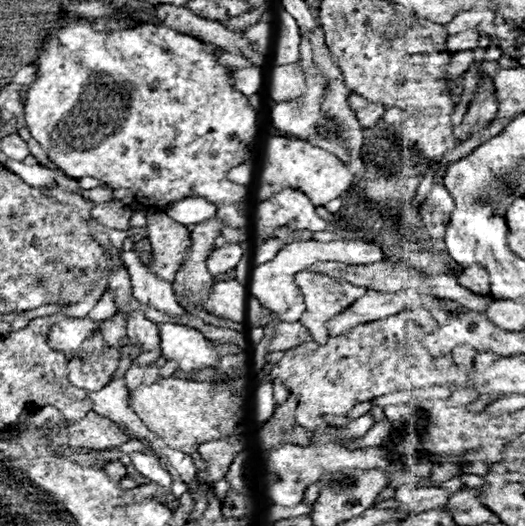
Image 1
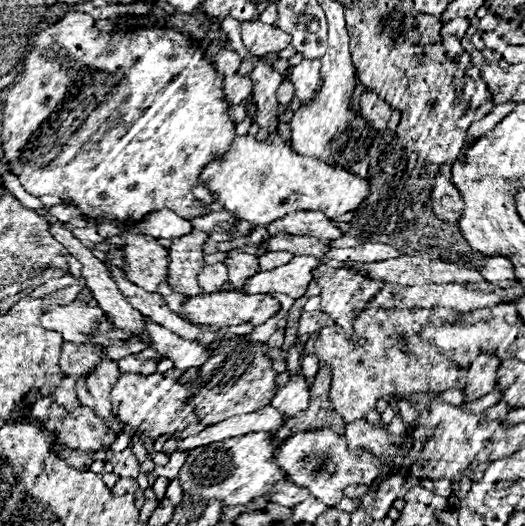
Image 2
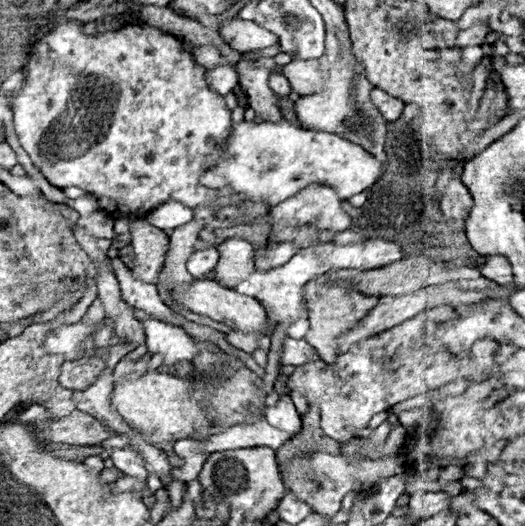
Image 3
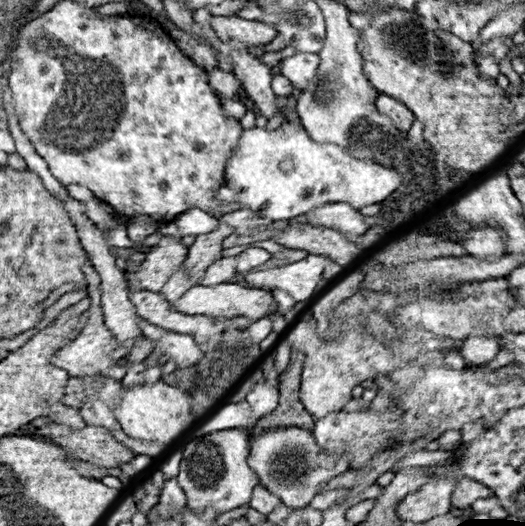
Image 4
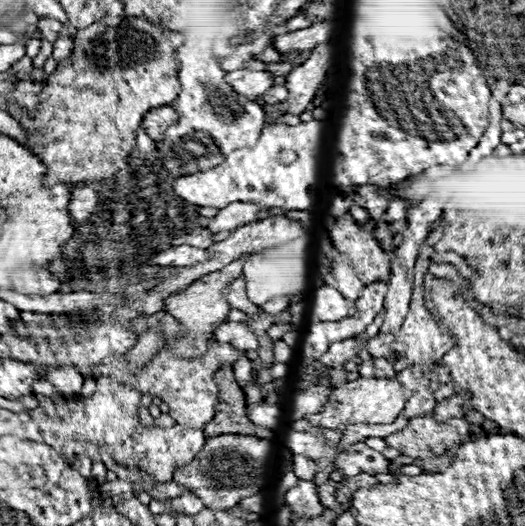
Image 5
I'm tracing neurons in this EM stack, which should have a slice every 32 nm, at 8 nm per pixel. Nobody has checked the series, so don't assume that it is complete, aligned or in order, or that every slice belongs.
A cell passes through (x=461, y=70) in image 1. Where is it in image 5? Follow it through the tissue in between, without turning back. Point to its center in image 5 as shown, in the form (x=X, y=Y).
(x=62, y=47)

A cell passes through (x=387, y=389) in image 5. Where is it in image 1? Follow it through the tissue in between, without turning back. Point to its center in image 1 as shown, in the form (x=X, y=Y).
(x=184, y=413)

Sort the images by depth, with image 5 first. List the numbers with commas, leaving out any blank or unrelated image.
5, 4, 2, 3, 1

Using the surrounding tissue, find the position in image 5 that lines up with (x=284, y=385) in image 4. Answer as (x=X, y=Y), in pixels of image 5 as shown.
(x=238, y=400)

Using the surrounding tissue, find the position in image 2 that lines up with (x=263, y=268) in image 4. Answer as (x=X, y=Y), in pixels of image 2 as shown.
(x=254, y=273)

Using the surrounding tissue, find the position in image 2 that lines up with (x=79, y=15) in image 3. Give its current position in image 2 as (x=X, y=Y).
(x=88, y=11)

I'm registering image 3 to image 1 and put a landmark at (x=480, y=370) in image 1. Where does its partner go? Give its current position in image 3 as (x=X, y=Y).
(x=498, y=363)

